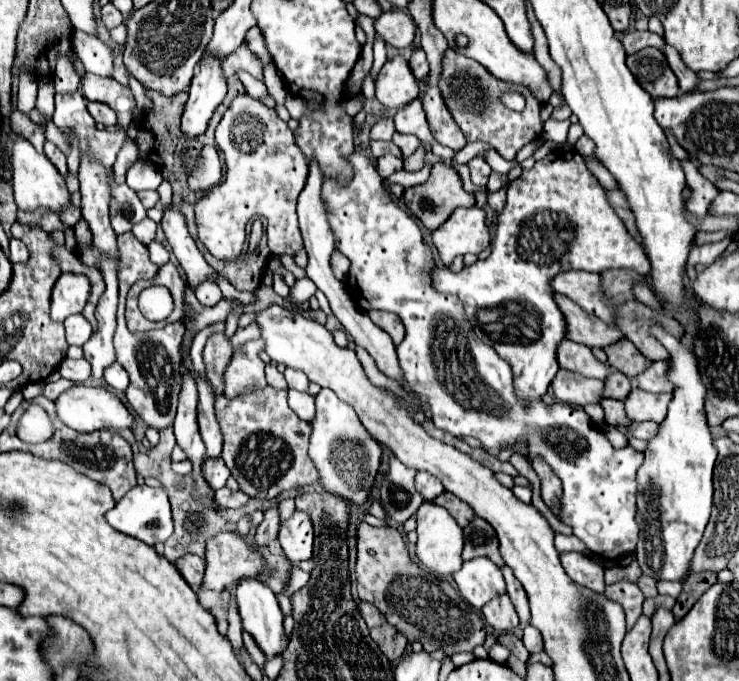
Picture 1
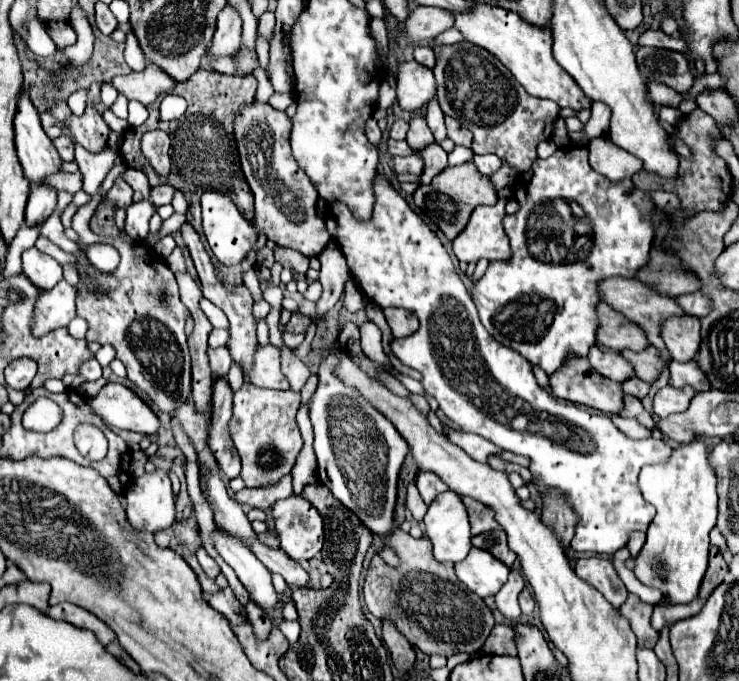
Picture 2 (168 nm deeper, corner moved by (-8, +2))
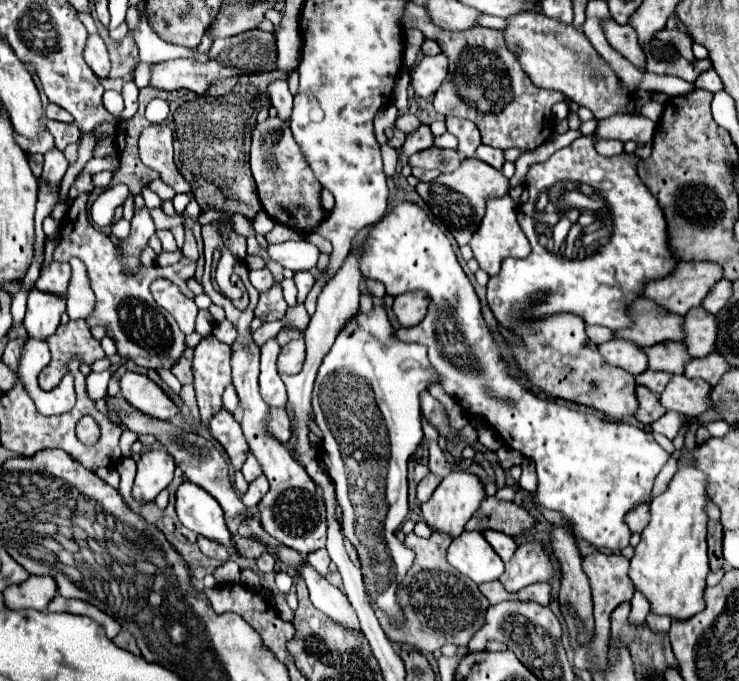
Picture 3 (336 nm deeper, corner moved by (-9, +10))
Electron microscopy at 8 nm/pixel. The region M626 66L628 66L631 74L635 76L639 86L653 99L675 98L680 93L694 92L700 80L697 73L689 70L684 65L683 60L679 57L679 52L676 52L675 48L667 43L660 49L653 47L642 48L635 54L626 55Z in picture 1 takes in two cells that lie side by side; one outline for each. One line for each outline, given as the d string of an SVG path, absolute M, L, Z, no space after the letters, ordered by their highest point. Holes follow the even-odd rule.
M665 43L660 49L663 51L663 55L665 55L669 67L671 67L671 70L675 73L680 93L694 92L700 80L697 73L689 70L687 66L684 65L683 60L679 57L679 52L676 52L673 46Z
M642 48L635 54L626 55L626 66L651 98L675 98L680 95L675 73L661 49Z

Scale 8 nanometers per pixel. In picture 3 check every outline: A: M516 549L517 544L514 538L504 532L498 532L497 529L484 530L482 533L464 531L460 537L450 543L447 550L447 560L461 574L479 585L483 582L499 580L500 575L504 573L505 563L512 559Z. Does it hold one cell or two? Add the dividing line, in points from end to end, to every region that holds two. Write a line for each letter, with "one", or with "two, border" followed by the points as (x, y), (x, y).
A: two, border (480, 533), (492, 548), (504, 563)

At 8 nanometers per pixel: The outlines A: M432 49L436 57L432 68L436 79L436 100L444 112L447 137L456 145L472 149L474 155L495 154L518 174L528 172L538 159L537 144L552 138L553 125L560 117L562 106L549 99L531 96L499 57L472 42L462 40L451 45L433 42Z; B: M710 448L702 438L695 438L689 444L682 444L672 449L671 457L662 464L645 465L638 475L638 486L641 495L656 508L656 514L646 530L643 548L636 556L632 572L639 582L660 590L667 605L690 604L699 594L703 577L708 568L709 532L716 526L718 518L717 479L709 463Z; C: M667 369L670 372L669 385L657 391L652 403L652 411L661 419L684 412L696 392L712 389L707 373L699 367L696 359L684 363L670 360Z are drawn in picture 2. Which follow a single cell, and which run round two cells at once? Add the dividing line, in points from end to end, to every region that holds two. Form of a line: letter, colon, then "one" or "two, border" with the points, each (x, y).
A: two, border (444, 115), (450, 115), (471, 133), (472, 148)
B: one
C: two, border (669, 385), (675, 387), (690, 385), (696, 391)

